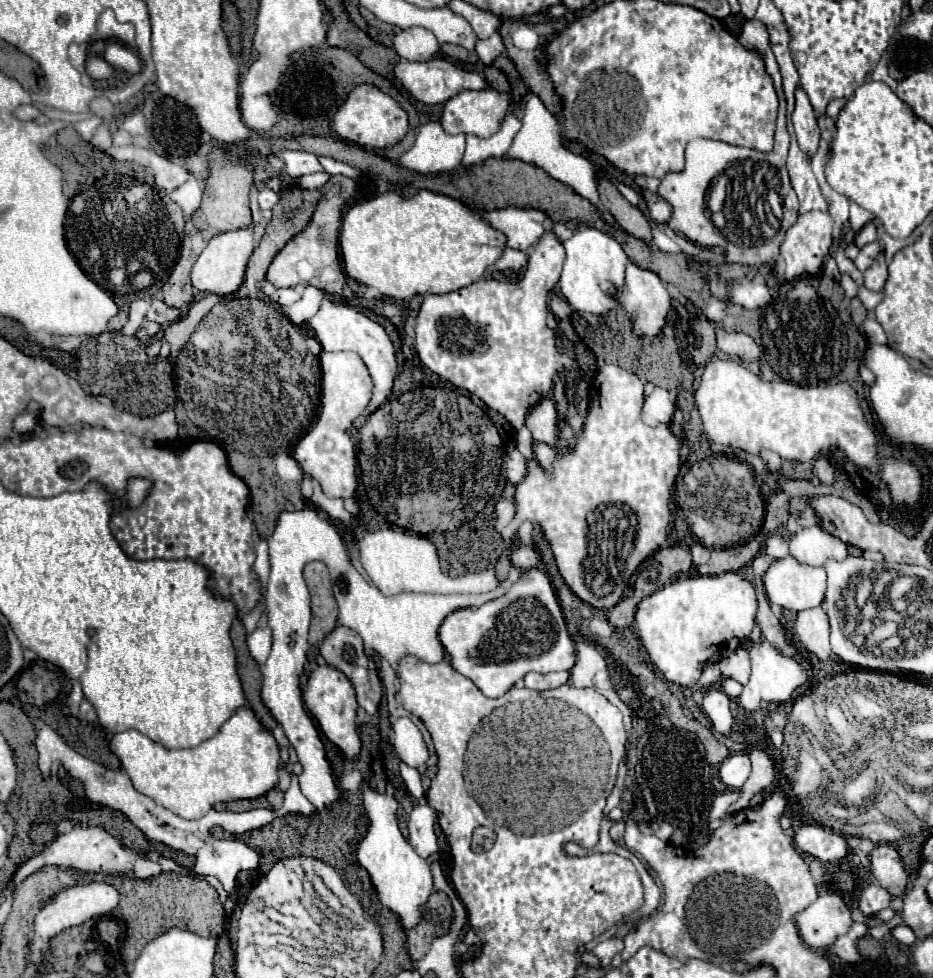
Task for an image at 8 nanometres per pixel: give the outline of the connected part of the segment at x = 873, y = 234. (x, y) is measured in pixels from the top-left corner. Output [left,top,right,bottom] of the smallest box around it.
[855,224,877,248]

